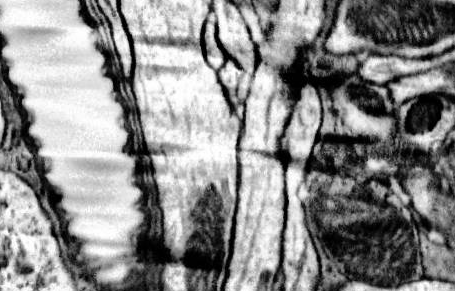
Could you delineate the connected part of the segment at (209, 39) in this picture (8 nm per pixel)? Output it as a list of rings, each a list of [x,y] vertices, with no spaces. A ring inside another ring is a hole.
[[[207,21],[207,23],[205,23],[205,31],[203,31],[205,57],[207,57],[207,61],[209,61],[209,65],[211,65],[213,69],[221,69],[221,65],[223,65],[225,59],[227,59],[227,55],[225,55],[225,51],[221,49],[215,33],[217,33],[215,21]]]

